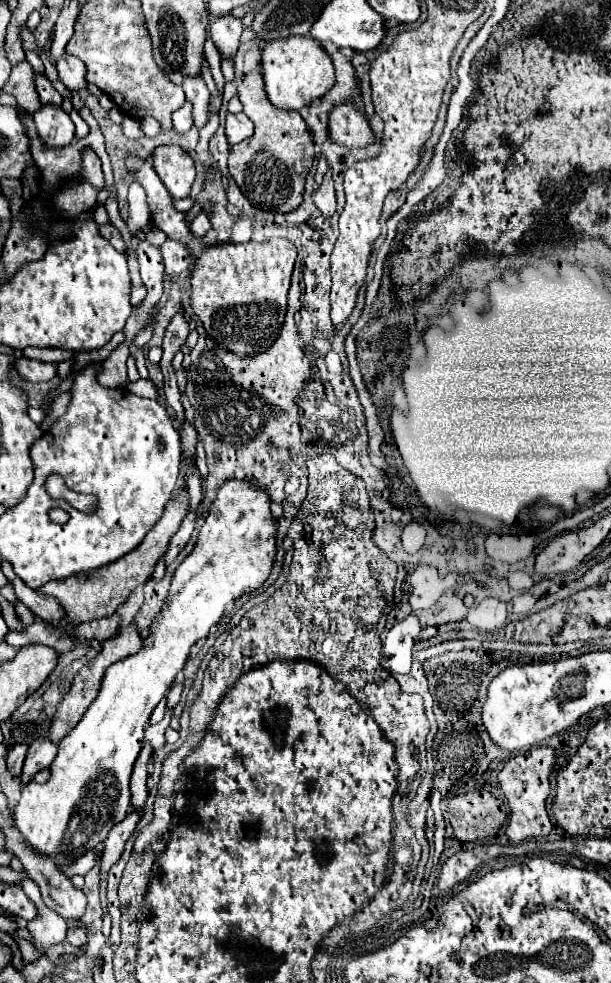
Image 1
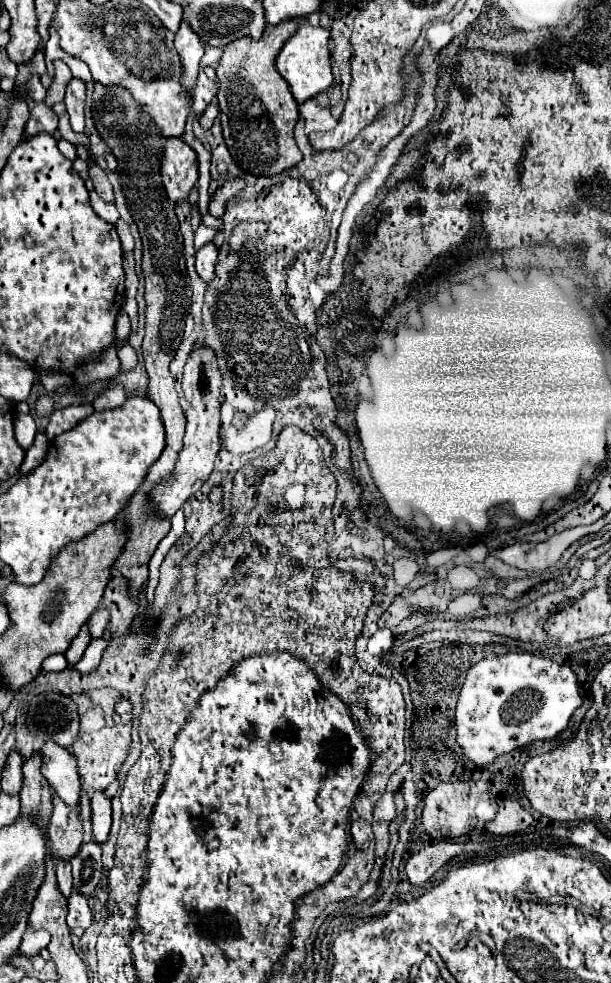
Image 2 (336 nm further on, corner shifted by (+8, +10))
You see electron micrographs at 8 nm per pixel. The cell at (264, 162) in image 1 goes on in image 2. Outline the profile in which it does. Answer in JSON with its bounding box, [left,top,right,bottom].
[216,21,302,177]

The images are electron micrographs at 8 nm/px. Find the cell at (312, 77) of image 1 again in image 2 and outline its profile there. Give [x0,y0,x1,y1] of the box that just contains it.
[276,21,334,103]

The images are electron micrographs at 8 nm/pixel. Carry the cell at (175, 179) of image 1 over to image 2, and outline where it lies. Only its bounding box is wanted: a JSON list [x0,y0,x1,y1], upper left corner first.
[160,139,198,201]

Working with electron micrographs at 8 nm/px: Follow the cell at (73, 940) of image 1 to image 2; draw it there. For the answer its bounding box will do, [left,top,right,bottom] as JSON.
[56,863,72,897]

